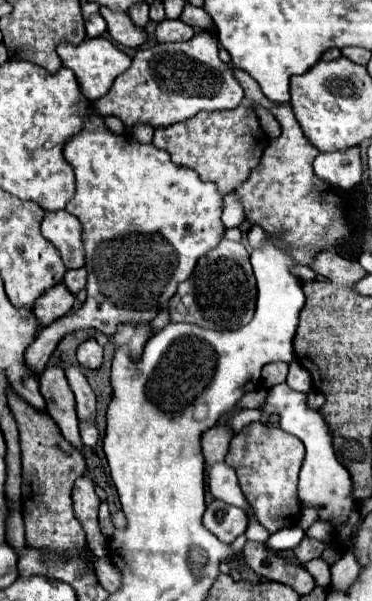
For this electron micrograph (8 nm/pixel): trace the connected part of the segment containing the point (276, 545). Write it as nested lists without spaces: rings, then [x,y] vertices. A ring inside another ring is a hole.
[[[287,527],[275,532],[273,536],[269,536],[267,544],[271,550],[279,552],[279,550],[289,550],[289,548],[295,548],[303,538],[303,530],[299,527]]]

